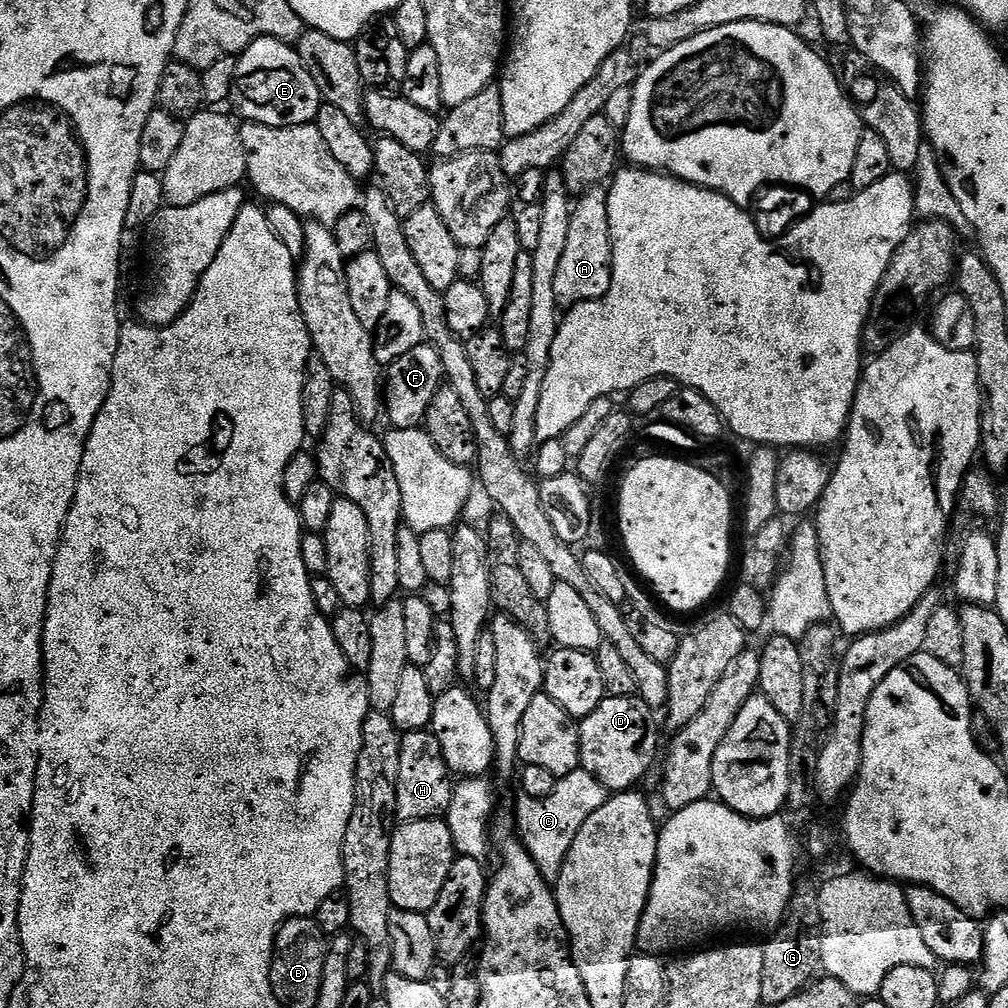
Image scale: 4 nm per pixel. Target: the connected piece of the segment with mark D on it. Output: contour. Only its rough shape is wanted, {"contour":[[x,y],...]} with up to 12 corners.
{"contour":[[609,696],[579,721],[580,768],[627,792],[660,748],[654,709]]}

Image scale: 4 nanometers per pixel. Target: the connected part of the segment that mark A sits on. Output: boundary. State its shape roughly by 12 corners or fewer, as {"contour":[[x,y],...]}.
{"contour":[[608,188],[575,201],[554,295],[567,310],[612,285]]}

